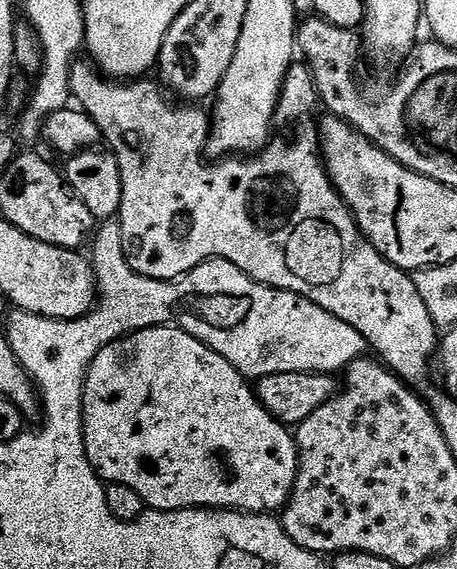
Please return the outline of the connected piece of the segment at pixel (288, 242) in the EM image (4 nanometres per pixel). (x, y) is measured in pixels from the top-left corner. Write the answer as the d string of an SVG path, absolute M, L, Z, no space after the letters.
M88 60L73 62L72 70L69 72L69 88L75 105L84 113L90 115L94 124L98 124L101 139L106 143L110 153L118 160L118 168L122 176L122 204L120 205L118 221L122 232L122 248L130 268L134 268L134 272L138 272L147 278L157 278L170 282L173 278L180 278L183 274L190 273L200 262L208 262L212 258L224 258L242 272L246 272L246 276L250 276L258 284L269 286L275 290L294 292L298 296L318 304L318 308L326 308L326 312L338 316L338 320L346 320L346 324L350 324L350 328L354 328L367 340L371 353L383 362L401 382L417 384L416 382L426 381L428 378L428 361L434 358L438 350L436 322L432 319L431 312L428 311L429 303L418 292L415 277L407 270L400 270L397 266L390 265L371 246L368 239L361 235L360 227L356 224L356 218L352 215L352 209L342 200L342 196L336 191L334 184L324 171L324 160L320 157L318 118L317 115L312 115L316 106L318 110L316 82L312 79L312 71L308 69L307 65L296 64L289 70L284 81L284 87L280 92L280 103L276 105L274 119L276 131L262 149L251 156L228 156L223 160L212 160L216 162L204 162L204 150L206 154L206 147L210 142L209 115L205 111L203 114L200 111L201 107L196 104L176 104L180 106L172 107L173 99L165 93L159 81L144 81L148 80L124 80L121 82L113 80L101 74L95 65Z

